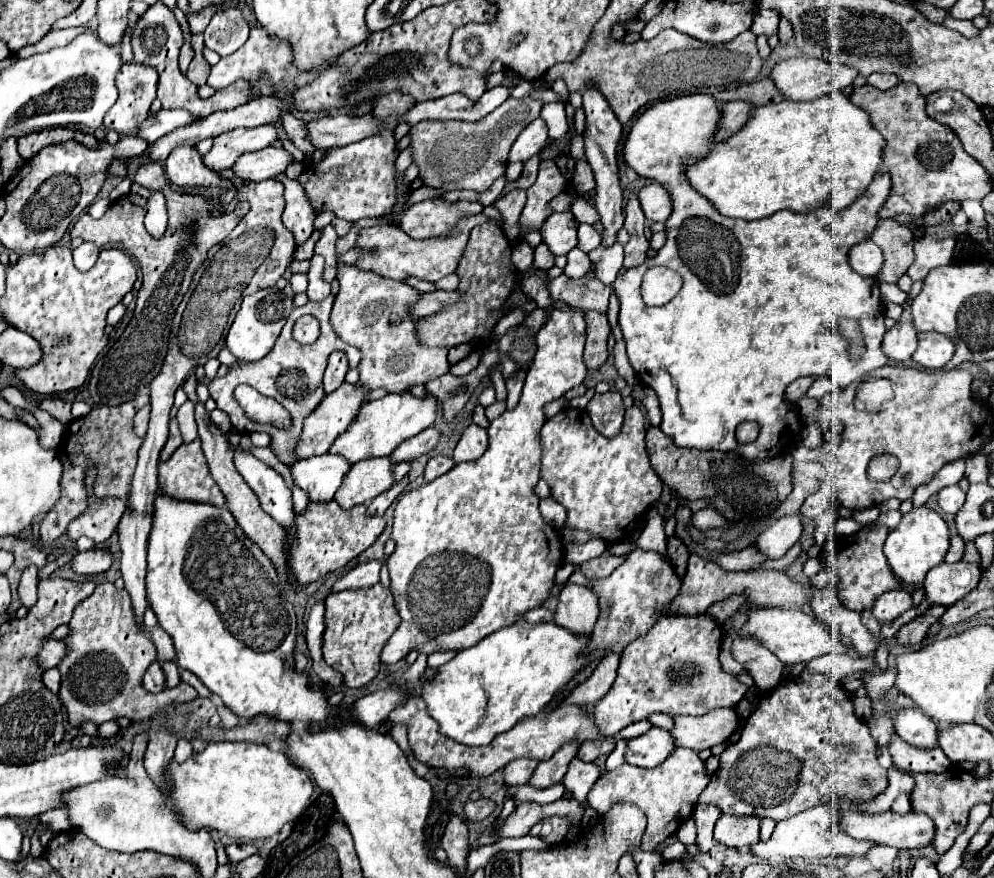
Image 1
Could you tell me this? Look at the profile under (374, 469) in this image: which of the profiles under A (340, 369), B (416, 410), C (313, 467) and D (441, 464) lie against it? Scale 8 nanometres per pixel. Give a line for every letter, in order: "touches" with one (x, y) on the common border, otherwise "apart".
A: apart
B: touches (370, 458)
C: touches (341, 482)
D: apart

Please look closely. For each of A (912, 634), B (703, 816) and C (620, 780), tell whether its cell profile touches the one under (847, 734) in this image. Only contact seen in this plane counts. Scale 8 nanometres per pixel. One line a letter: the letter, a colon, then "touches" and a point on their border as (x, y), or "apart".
A: apart
B: touches (711, 804)
C: touches (702, 790)

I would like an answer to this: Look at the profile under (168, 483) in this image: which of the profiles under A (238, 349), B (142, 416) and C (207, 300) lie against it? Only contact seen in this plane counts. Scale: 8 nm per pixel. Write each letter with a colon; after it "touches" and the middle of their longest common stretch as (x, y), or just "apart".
A: apart
B: apart
C: touches (157, 476)

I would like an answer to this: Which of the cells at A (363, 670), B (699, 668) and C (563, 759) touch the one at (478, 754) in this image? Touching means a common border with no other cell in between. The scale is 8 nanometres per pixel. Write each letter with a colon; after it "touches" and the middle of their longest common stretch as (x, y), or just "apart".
A: apart
B: touches (596, 724)
C: touches (559, 748)

